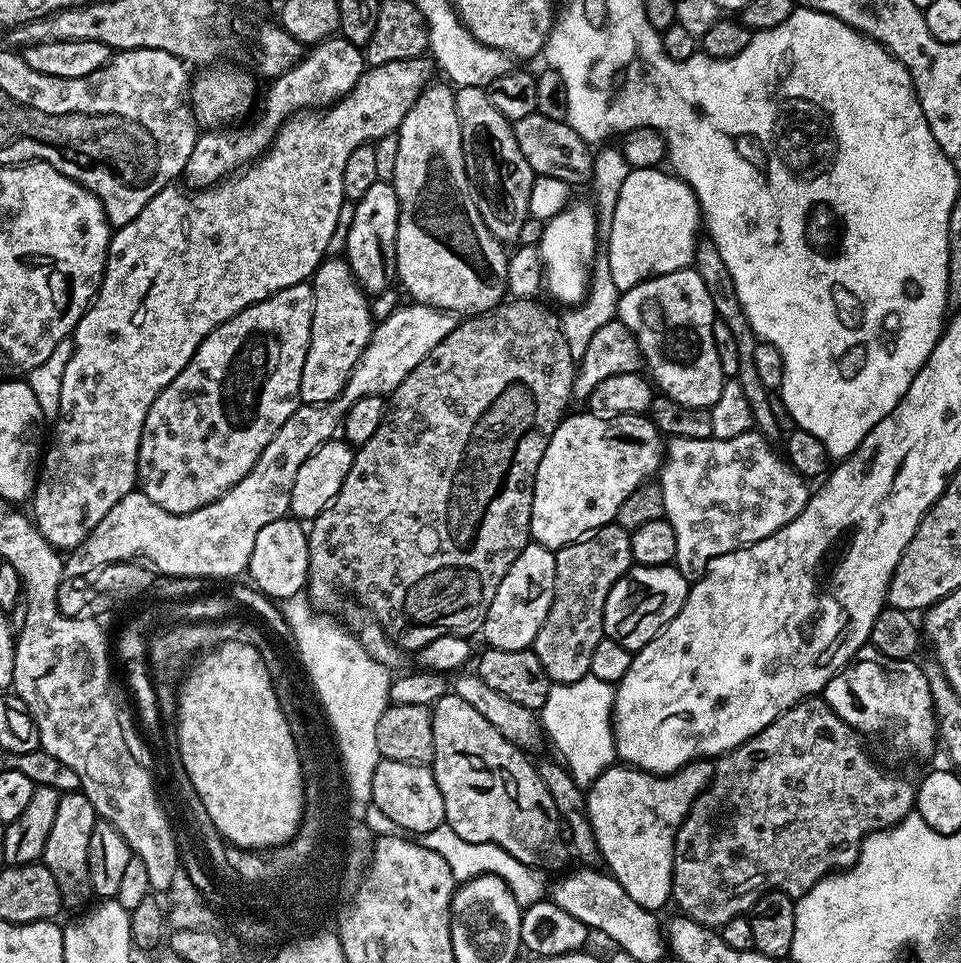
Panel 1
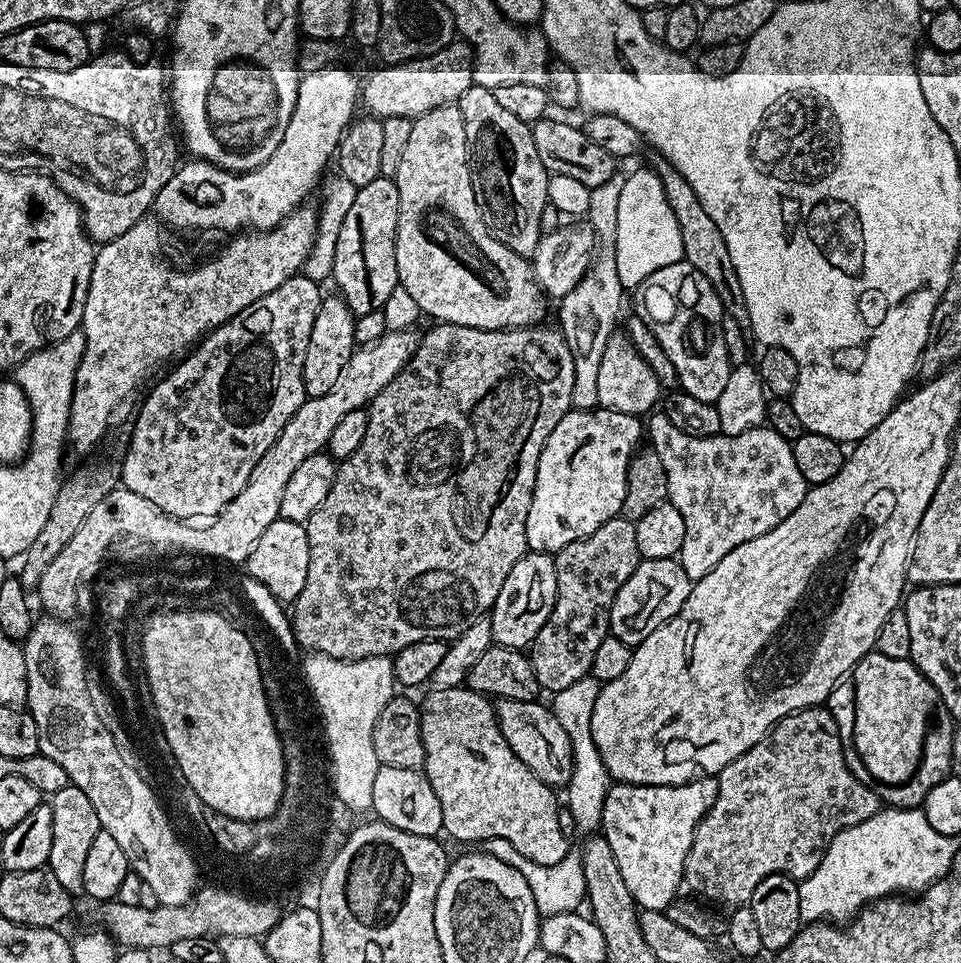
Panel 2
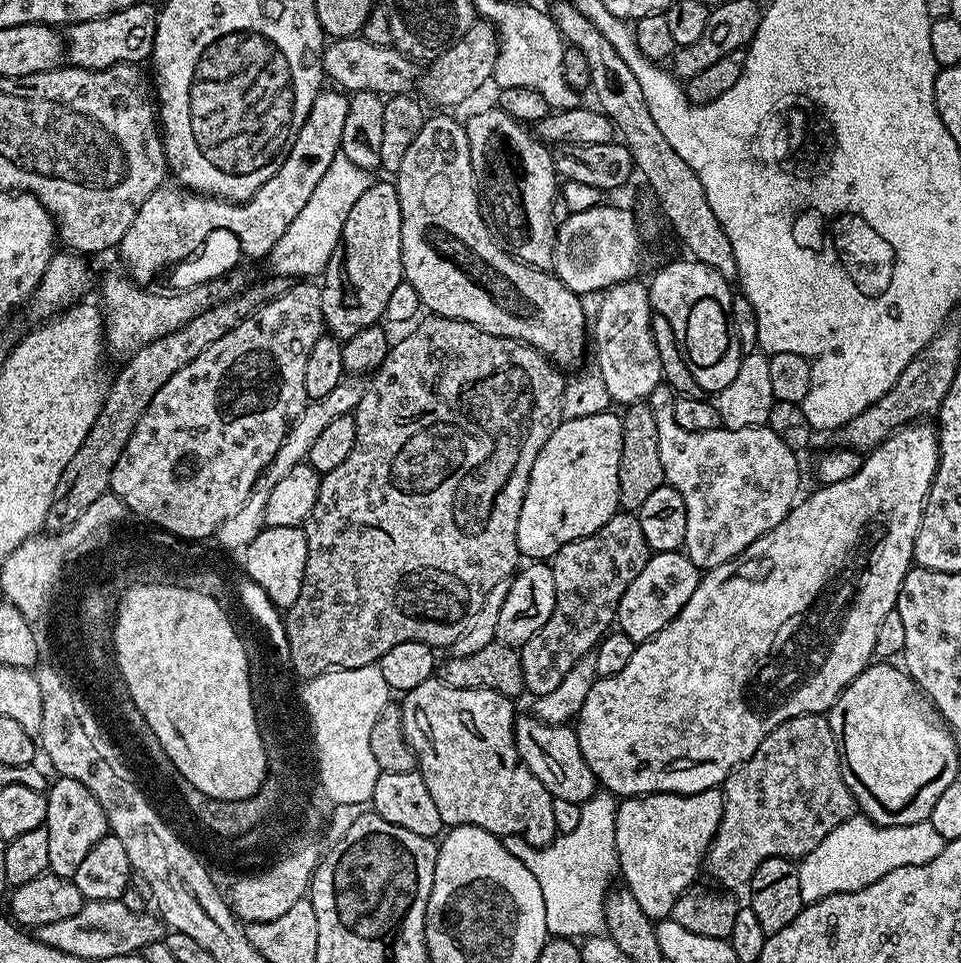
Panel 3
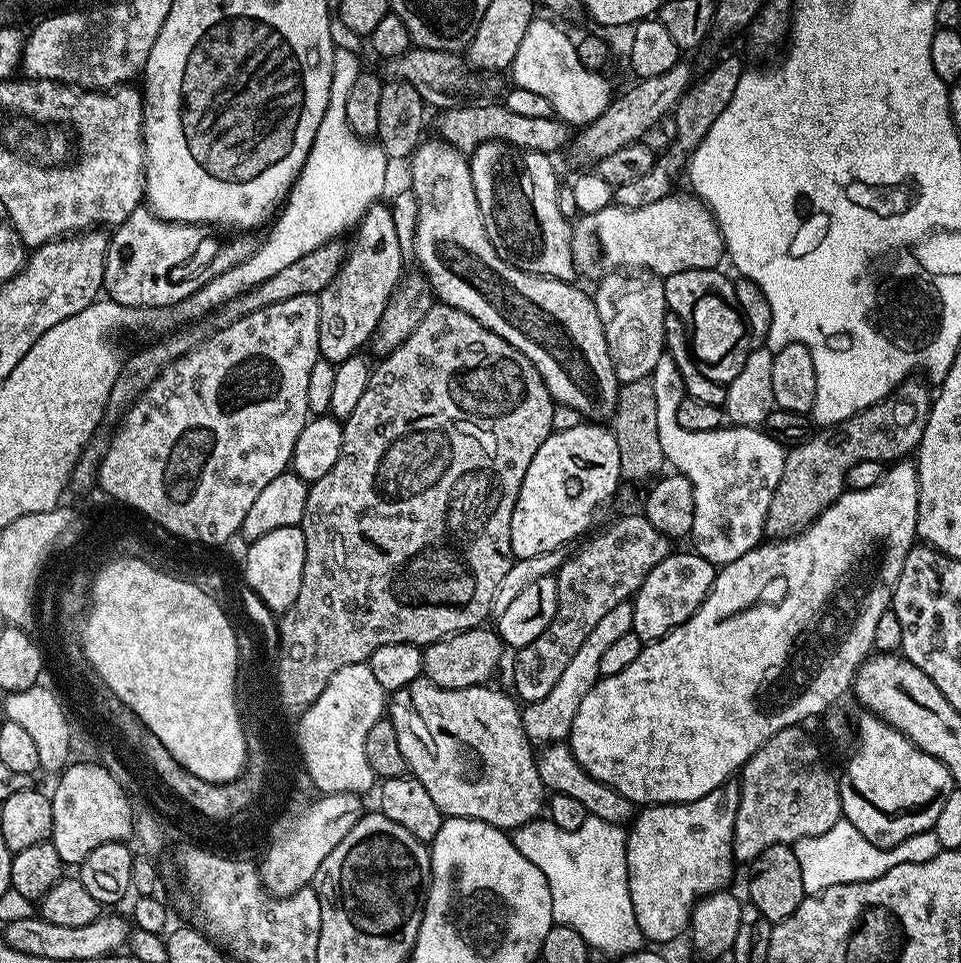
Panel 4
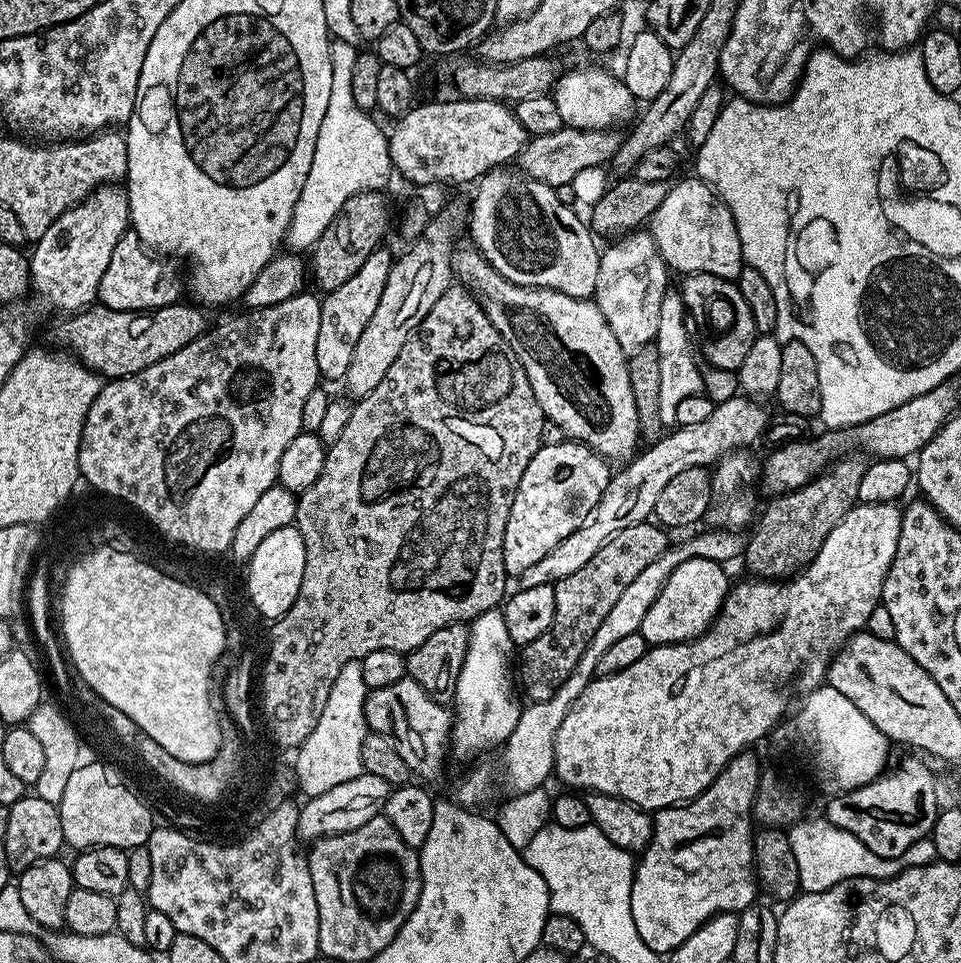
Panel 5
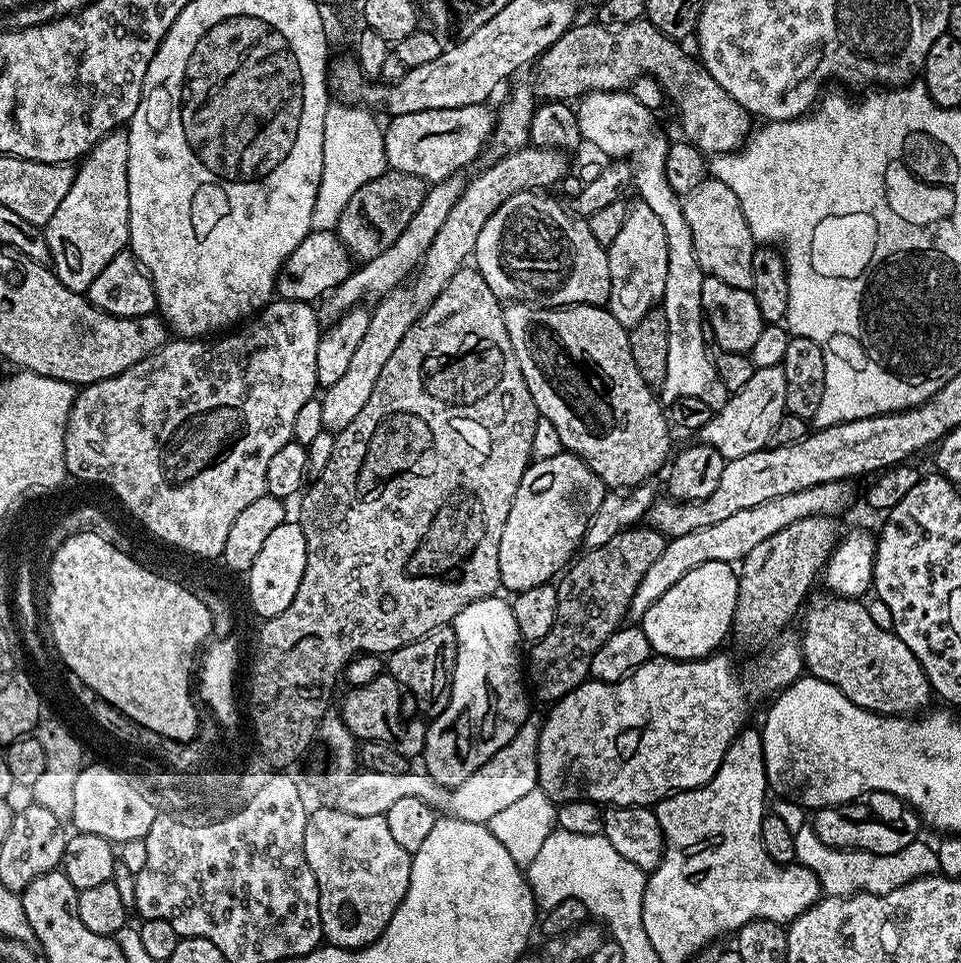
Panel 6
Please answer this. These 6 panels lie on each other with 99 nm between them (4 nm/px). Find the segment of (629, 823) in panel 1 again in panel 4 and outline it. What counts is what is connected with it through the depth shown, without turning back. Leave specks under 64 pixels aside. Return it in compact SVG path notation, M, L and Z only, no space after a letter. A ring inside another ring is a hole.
M729 782L710 790L710 794L685 804L654 804L641 807L635 813L626 832L626 862L630 902L634 902L634 918L645 941L668 944L680 935L684 936L689 927L692 908L695 907L698 898L729 887L728 879L732 876L732 864L734 865L734 818L738 810L739 797L739 783Z

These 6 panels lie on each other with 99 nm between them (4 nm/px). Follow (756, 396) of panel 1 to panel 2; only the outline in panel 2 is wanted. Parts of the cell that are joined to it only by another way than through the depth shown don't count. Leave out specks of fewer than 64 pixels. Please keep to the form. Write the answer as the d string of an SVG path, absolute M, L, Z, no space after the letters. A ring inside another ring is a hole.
M660 158L657 161L657 164L654 164L654 171L662 182L662 190L666 194L666 202L670 202L670 210L674 210L678 230L682 230L684 259L688 261L690 266L694 266L694 270L698 270L698 274L702 274L702 278L706 278L706 282L710 282L710 286L714 286L714 294L718 294L724 307L725 316L738 322L740 328L750 329L750 310L746 310L742 282L738 282L738 270L734 270L734 262L730 262L730 250L726 247L726 238L722 238L722 230L718 230L718 226L714 226L714 218L710 218L710 214L706 214L706 210L702 210L702 202L698 202L698 194L694 194L694 188L690 186L690 182L686 182L686 178L682 178L682 174L677 168L666 159Z

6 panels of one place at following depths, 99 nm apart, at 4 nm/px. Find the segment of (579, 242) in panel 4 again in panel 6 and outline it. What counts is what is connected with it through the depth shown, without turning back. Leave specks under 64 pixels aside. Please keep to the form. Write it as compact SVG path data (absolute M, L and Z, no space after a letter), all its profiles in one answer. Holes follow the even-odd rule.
M709 178L683 197L682 203L700 269L735 288L751 289L754 282L754 254L758 245L750 234L746 214L742 214L742 206L738 206L734 190L730 190L726 182Z

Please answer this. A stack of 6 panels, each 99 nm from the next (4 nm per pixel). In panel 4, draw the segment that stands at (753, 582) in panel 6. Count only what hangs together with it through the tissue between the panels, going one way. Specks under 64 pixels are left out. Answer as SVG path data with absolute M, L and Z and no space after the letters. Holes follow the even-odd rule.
M916 379L905 380L885 400L842 422L821 427L820 436L813 435L785 451L782 478L778 490L774 490L774 498L770 498L770 510L766 510L765 537L787 538L803 532L844 493L850 466L867 460L884 462L887 456L889 461L899 462L919 449L934 396Z

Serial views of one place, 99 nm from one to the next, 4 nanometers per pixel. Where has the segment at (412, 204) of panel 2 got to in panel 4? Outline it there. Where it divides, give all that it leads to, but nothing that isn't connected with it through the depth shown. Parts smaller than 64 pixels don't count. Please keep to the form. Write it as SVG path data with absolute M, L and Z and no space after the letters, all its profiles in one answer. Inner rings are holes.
M440 138L427 140L417 144L410 157L412 192L416 195L416 233L412 236L412 244L416 247L419 271L435 299L470 314L482 322L482 326L526 354L542 382L546 382L546 390L550 390L557 405L572 407L581 417L592 422L611 421L616 415L621 383L616 378L610 350L606 346L606 334L598 318L595 299L589 293L587 296L582 289L575 288L575 283L523 272L501 258L494 250L486 234L484 220L480 217L469 157Z

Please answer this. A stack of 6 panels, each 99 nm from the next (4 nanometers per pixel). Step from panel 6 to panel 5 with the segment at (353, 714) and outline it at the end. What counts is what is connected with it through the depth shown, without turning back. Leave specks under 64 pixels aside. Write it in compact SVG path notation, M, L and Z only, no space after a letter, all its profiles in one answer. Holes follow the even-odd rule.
M405 674L390 686L371 689L365 698L365 722L371 731L394 738L398 754L406 758L406 766L417 777L432 780L444 768L444 752L449 751L452 735L453 713L443 703L434 699L418 682Z

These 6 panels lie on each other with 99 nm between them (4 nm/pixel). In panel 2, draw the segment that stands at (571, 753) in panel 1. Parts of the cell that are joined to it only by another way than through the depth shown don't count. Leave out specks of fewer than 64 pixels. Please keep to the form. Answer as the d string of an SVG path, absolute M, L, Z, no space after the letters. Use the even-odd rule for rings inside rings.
M589 674L574 682L574 686L566 686L566 690L555 693L550 700L552 713L558 718L558 722L562 722L563 729L569 735L570 746L573 748L573 774L566 787L568 793L566 807L570 810L570 814L574 814L577 829L584 834L595 833L601 827L600 819L606 794L614 783L602 762L602 754L598 754L598 746L594 746L590 730L590 718L594 718L594 702L600 693L600 685L600 681Z

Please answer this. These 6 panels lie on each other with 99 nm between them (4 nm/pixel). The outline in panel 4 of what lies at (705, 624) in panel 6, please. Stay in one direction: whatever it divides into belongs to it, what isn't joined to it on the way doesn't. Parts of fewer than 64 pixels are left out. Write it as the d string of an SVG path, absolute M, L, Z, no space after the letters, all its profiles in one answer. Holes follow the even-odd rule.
M694 550L688 552L673 551L642 582L636 592L632 605L632 631L645 642L660 640L682 622L686 622L702 606L710 586L714 582L718 568L706 558L702 558Z

